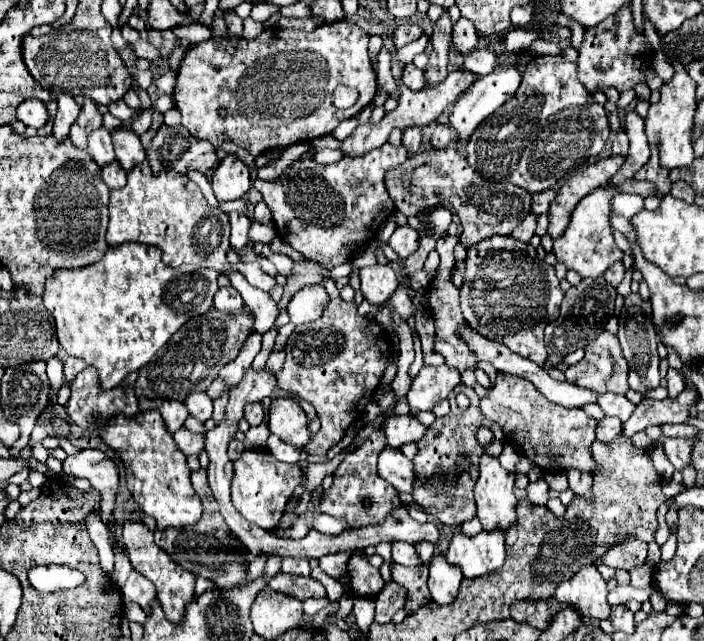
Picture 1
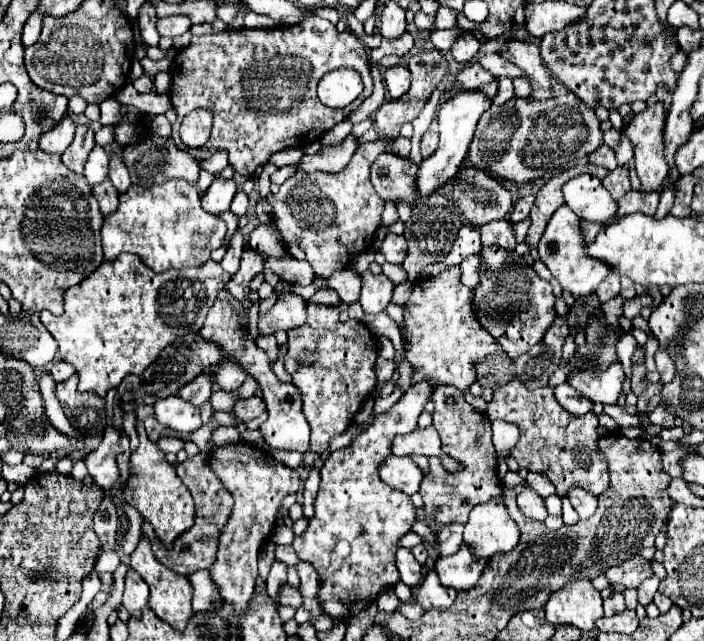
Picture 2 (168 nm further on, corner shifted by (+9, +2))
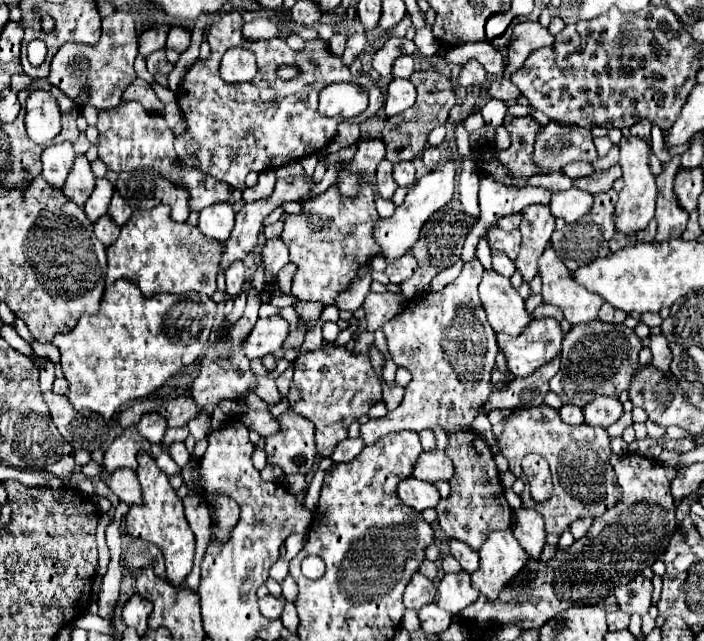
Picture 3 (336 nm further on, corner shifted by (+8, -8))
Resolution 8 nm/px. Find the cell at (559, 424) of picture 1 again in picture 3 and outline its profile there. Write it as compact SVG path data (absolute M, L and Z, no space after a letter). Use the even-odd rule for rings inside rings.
M541 404L533 410L521 408L507 420L503 434L499 436L499 452L507 458L509 472L513 472L523 482L525 482L525 474L521 470L521 458L525 454L537 452L549 462L551 474L553 474L553 488L555 488L553 496L547 502L537 504L531 500L527 486L519 494L523 508L539 510L539 514L545 520L547 534L551 534L551 532L563 534L563 530L571 522L575 522L583 516L599 518L609 508L613 508L621 498L615 470L609 464L609 458L613 454L611 446L609 446L609 434L603 428L595 428L595 426L587 426L587 424L581 424L577 428L569 426L559 418L557 410L553 410L545 404ZM559 456L561 456L561 474L557 472Z

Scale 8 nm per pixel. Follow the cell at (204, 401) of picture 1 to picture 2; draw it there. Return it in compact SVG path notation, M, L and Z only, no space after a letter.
M170 396L170 398L158 400L154 404L154 410L156 410L156 420L164 426L174 428L176 432L180 432L180 436L192 434L202 426L200 408L190 406L190 402L182 402L182 398Z

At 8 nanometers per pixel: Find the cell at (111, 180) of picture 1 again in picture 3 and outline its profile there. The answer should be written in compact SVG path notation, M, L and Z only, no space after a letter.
M103 216L103 218L95 224L95 236L99 238L99 242L101 242L103 246L109 248L109 246L117 240L117 236L119 236L119 226L113 224L113 220L111 220L109 216Z

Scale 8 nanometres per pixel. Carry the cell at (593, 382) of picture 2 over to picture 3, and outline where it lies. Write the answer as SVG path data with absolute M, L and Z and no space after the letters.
M599 396L595 398L585 410L585 424L589 426L601 426L601 428L609 428L613 422L617 422L623 414L623 406L617 398L609 398L609 396Z

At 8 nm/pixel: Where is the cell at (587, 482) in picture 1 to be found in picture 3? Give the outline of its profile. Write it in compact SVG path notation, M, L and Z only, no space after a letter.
M581 518L581 520L573 522L573 524L569 526L569 530L571 530L573 538L575 538L575 540L579 540L581 536L585 536L585 534L587 534L587 530L589 530L589 526L591 526L591 524L593 524L593 518Z

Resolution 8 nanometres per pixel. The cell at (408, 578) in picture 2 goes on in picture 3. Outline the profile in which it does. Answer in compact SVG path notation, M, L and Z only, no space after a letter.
M417 572L411 578L411 584L407 584L407 588L405 588L403 604L405 604L405 608L419 610L421 606L431 604L435 600L435 594L437 594L435 584L429 578L425 578L421 572Z

